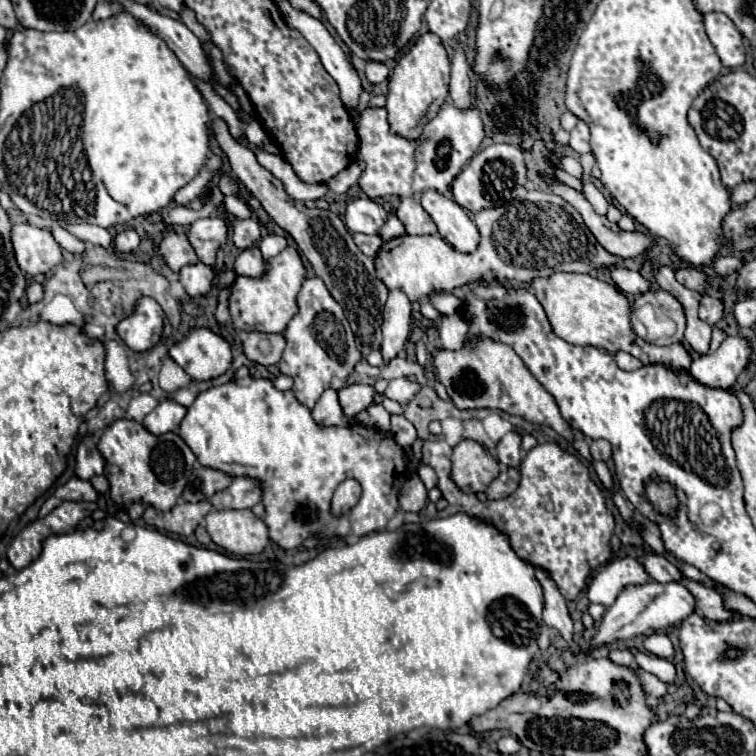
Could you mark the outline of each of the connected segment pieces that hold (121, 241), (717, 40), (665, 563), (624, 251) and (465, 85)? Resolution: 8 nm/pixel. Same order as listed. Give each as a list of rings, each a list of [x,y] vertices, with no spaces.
[[[129,227],[125,233],[113,237],[115,253],[127,255],[127,253],[133,253],[137,247],[139,247],[139,235],[137,235],[137,231],[133,227]]]
[[[709,13],[709,15],[703,15],[703,23],[711,43],[717,49],[717,55],[723,67],[727,69],[741,67],[747,59],[747,51],[743,45],[743,37],[733,25],[733,21],[721,13]]]
[[[647,553],[647,559],[643,563],[643,567],[647,569],[647,573],[659,581],[659,583],[671,583],[671,581],[681,581],[683,573],[681,569],[671,563],[667,557],[657,555],[657,553]]]
[[[541,175],[543,181],[547,183],[547,187],[563,197],[569,205],[573,205],[581,217],[583,217],[583,223],[587,225],[587,229],[595,235],[595,239],[613,255],[621,257],[621,259],[629,259],[629,257],[639,257],[643,255],[649,245],[653,245],[653,237],[645,231],[621,231],[617,229],[613,223],[609,223],[605,217],[597,215],[591,207],[591,203],[579,193],[575,191],[573,187],[557,181],[555,177],[551,175]]]
[[[455,47],[451,51],[451,83],[449,83],[449,95],[457,107],[469,107],[471,97],[471,81],[469,81],[469,63],[465,57],[465,51],[461,47]]]

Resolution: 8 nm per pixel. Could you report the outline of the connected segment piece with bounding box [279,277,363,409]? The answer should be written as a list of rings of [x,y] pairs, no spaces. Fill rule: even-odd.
[[[319,277],[305,279],[297,297],[299,311],[289,321],[283,331],[287,347],[279,361],[279,371],[293,377],[293,393],[299,403],[313,409],[321,393],[329,387],[341,389],[347,377],[353,373],[353,365],[363,359],[361,351],[355,345],[355,335],[349,327],[349,321],[343,315],[341,305],[331,297],[325,283]]]

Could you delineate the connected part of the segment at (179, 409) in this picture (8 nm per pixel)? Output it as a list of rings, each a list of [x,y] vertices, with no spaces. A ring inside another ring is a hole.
[[[163,399],[145,419],[143,425],[155,433],[155,435],[163,435],[167,431],[173,431],[175,427],[179,427],[181,419],[185,417],[185,407],[179,405],[173,399]]]

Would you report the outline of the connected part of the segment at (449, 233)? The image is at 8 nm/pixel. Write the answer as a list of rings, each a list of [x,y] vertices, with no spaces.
[[[425,191],[421,195],[421,207],[435,221],[441,237],[449,241],[455,249],[469,253],[477,249],[479,231],[467,211],[459,207],[449,195],[441,195],[437,191]]]

